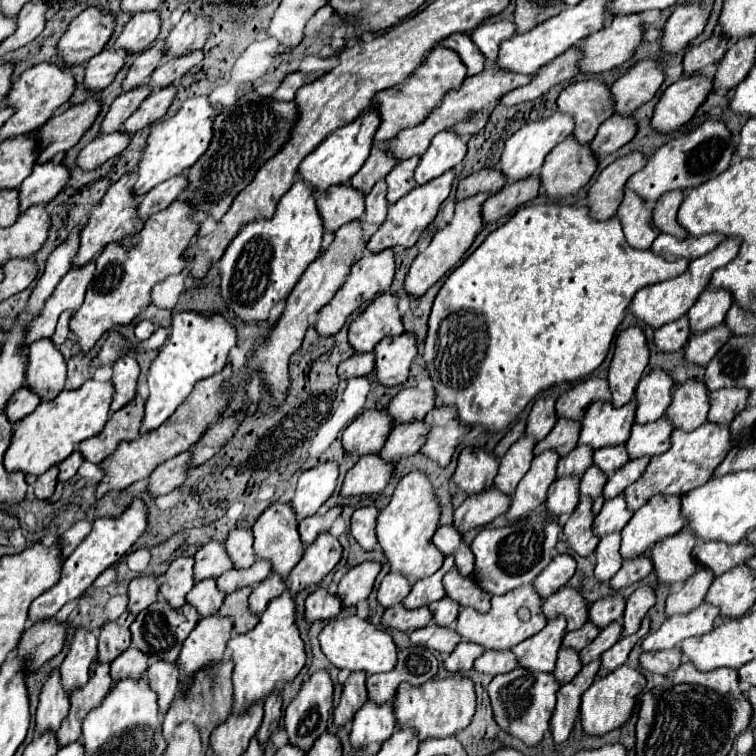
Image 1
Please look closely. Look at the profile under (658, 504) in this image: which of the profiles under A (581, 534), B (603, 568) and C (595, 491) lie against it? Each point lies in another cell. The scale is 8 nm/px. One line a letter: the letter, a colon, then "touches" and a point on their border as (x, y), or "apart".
A: apart
B: touches (619, 546)
C: apart

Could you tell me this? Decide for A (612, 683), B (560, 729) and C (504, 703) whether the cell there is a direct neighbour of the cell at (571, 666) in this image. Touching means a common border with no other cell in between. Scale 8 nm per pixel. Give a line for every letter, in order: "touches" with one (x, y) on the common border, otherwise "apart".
A: apart
B: touches (573, 678)
C: touches (555, 679)

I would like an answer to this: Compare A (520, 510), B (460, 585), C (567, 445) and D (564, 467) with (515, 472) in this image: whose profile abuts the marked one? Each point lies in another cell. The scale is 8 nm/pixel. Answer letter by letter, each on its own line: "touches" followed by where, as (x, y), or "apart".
A: touches (522, 477)
B: apart
C: touches (532, 450)
D: apart

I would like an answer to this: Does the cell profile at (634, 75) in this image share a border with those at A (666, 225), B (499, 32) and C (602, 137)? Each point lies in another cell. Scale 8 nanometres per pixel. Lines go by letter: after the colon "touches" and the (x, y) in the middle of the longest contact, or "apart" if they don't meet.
A: apart
B: apart
C: touches (623, 116)

